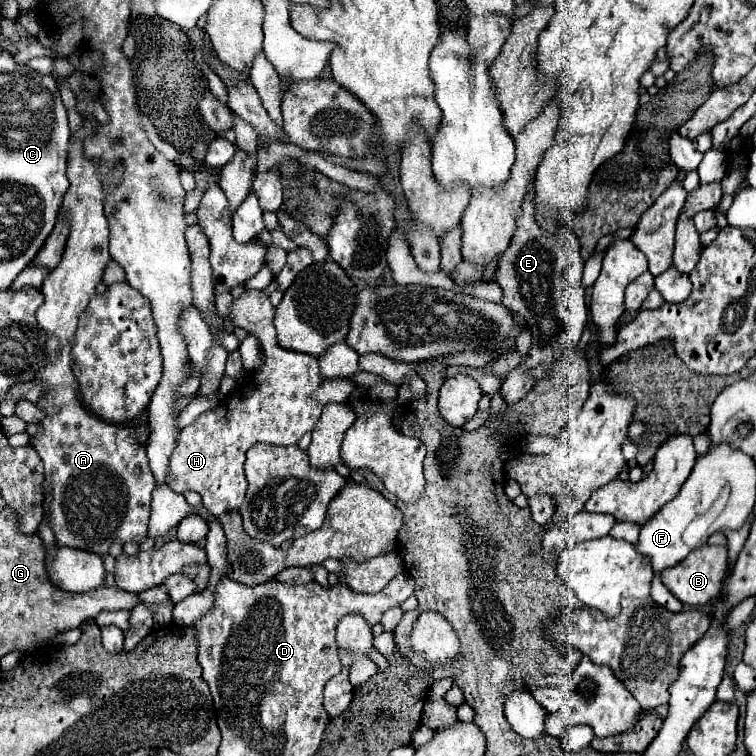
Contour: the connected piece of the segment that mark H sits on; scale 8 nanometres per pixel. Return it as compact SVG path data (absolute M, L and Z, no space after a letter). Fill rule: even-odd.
M246 290L232 302L226 318L236 328L242 328L260 340L266 354L266 364L260 372L252 372L250 380L244 385L239 384L214 410L202 414L180 432L166 476L166 484L174 492L198 492L202 496L204 508L214 516L238 510L242 504L246 492L244 460L248 448L258 442L290 446L312 430L314 422L318 420L320 406L314 404L310 396L322 384L316 358L280 348L272 324L274 306L270 304L268 294L262 290Z

